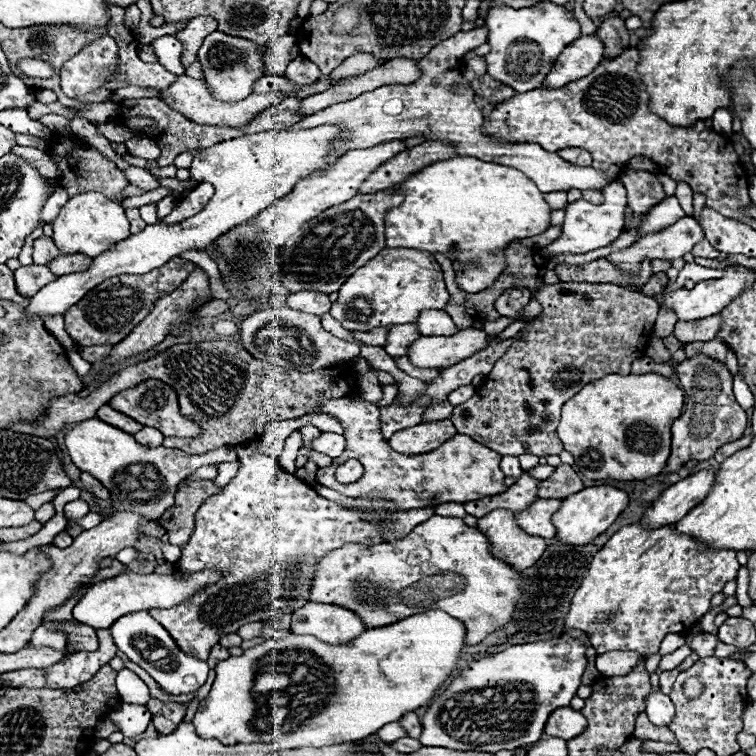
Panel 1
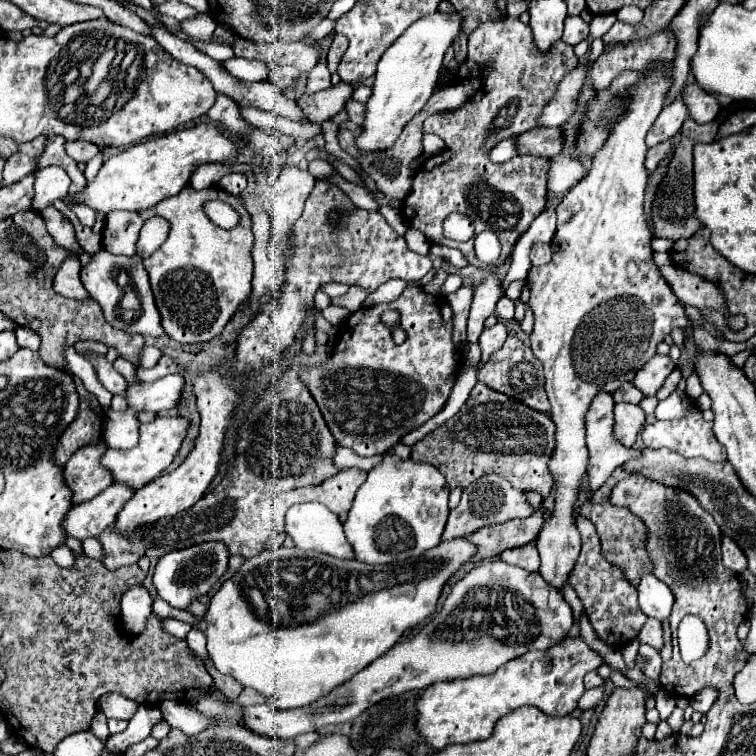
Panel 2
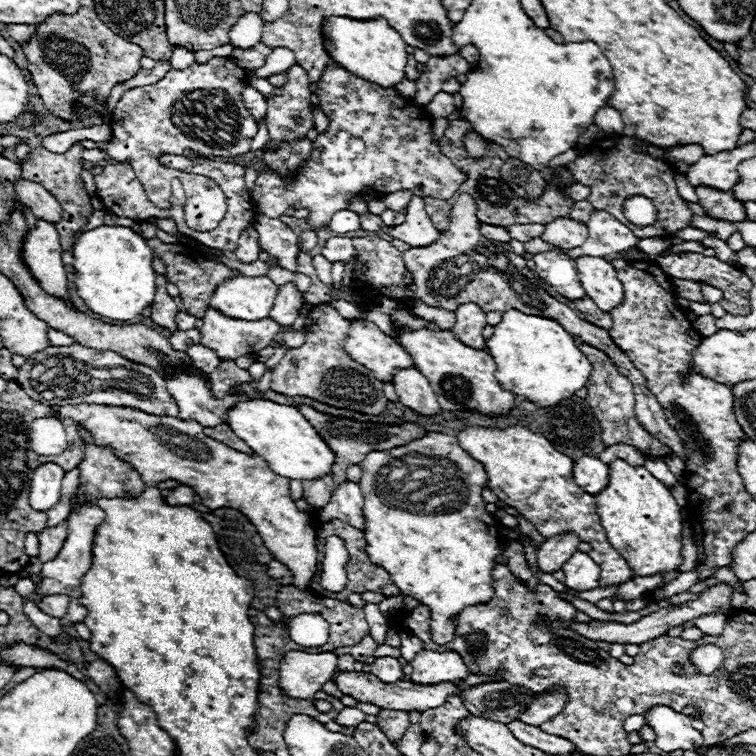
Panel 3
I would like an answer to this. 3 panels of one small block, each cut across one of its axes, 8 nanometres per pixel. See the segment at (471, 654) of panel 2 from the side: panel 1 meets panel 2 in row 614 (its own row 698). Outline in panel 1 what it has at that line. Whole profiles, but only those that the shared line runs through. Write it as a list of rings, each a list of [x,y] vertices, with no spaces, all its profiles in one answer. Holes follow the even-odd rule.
[[[552,638],[546,642],[518,644],[508,650],[482,658],[462,668],[460,676],[438,694],[422,716],[422,746],[452,746],[452,750],[516,750],[542,738],[548,716],[562,706],[570,706],[586,668],[586,646],[574,638]]]

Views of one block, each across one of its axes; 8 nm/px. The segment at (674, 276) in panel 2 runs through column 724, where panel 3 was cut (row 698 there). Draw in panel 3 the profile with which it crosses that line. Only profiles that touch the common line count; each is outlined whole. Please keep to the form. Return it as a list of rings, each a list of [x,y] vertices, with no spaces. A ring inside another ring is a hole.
[[[292,652],[280,662],[280,688],[292,696],[308,700],[338,670],[338,654]]]

